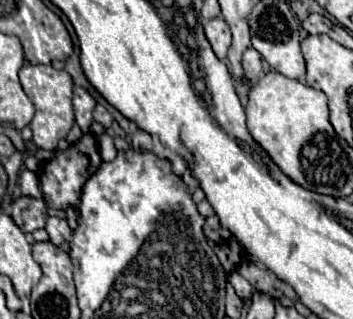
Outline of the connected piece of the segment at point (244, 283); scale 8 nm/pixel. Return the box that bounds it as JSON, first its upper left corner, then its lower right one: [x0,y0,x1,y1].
[228,272,252,300]

